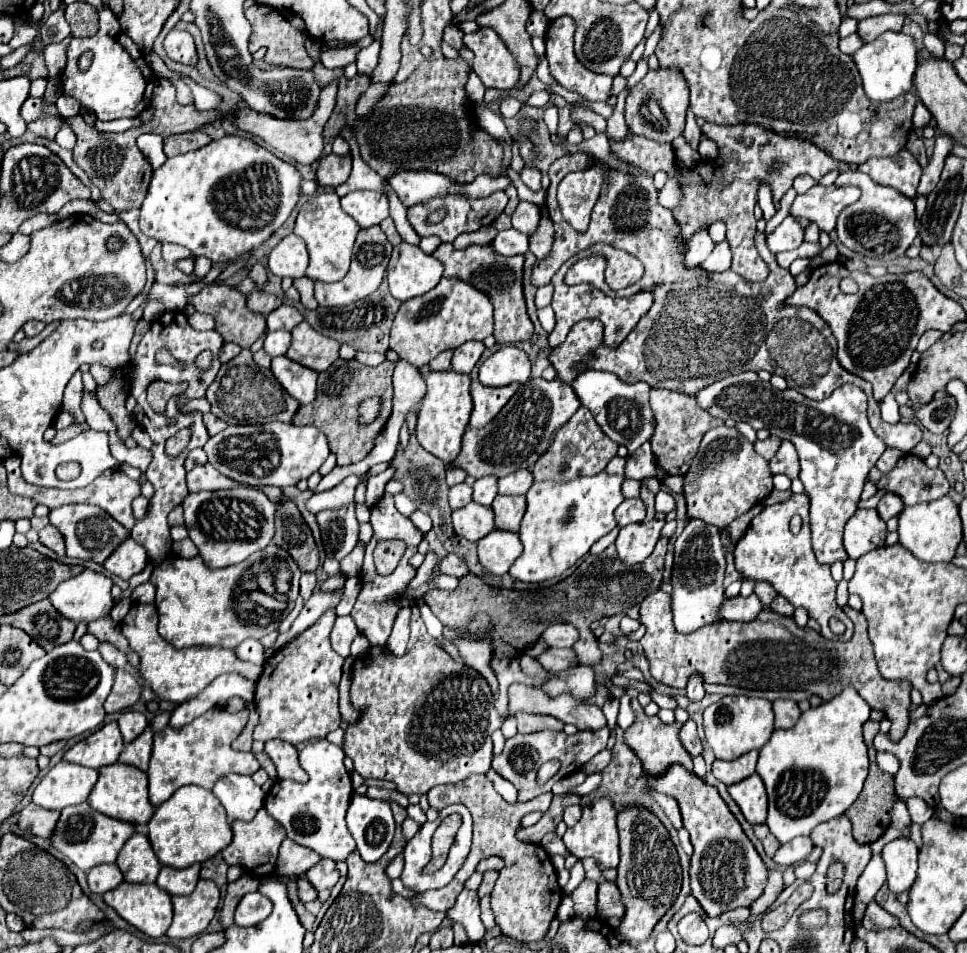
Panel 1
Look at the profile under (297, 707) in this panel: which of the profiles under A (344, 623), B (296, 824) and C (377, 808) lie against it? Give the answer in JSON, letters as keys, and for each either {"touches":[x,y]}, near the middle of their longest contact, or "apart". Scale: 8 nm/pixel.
{"A":{"touches":[330,641]},"B":{"touches":[315,738]},"C":"apart"}

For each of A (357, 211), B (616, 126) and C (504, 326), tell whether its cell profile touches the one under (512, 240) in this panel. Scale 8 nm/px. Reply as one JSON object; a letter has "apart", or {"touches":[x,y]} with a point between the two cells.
{"A":"apart","B":"apart","C":{"touches":[502,254]}}

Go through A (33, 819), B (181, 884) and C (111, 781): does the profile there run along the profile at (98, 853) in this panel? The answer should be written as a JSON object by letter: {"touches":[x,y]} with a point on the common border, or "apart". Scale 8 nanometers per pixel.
{"A":{"touches":[55,825]},"B":"apart","C":{"touches":[109,815]}}

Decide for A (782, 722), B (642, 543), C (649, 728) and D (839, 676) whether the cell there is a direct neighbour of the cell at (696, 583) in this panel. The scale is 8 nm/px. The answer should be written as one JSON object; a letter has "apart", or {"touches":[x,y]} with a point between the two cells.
{"A":"apart","B":"apart","C":"apart","D":{"touches":[684,632]}}

